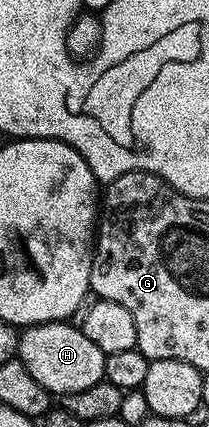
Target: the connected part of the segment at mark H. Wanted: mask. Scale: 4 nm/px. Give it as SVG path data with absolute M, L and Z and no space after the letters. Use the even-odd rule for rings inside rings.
M70 322L31 324L18 337L17 359L28 366L28 374L32 374L44 390L58 398L88 390L88 386L96 386L104 380L106 353L82 333L81 327L72 325Z

